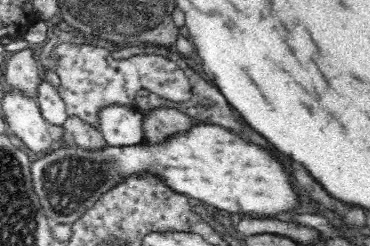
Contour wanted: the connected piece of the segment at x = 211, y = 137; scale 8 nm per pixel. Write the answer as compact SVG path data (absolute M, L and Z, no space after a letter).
M198 125L188 135L170 137L166 145L144 142L144 145L108 146L101 152L60 148L31 165L33 187L52 225L73 224L124 177L140 175L146 170L162 177L174 192L231 215L274 217L302 207L296 187L280 161L258 143L218 125Z

